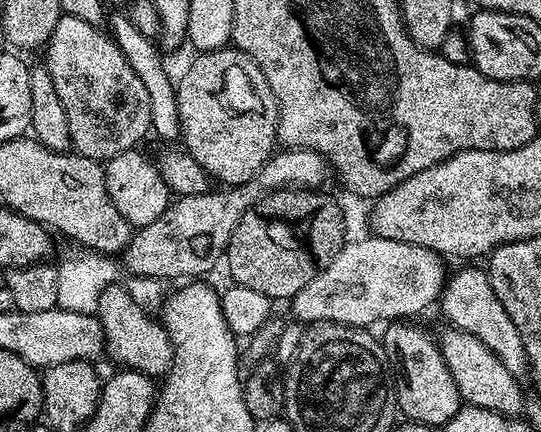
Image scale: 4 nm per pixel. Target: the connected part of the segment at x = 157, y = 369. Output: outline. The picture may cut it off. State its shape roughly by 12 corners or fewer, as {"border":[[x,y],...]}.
{"border":[[116,282],[97,311],[108,357],[152,378],[174,360],[162,323]]}

